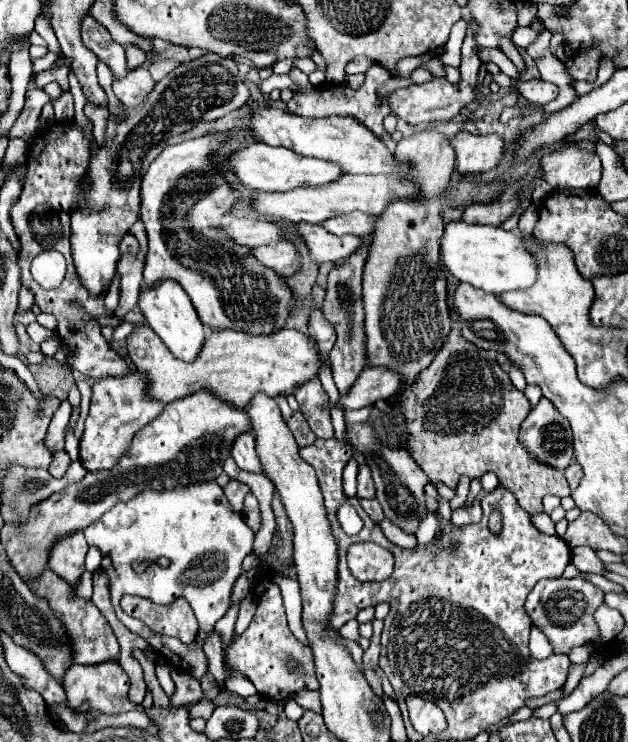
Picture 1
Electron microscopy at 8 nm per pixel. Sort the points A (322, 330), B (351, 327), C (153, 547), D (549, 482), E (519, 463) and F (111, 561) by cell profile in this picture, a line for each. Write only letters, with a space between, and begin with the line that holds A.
A
B
C F
D E

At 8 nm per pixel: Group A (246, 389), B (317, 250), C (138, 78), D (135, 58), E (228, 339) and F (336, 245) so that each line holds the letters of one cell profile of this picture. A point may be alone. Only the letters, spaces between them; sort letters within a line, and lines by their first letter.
A E
B F
C
D

